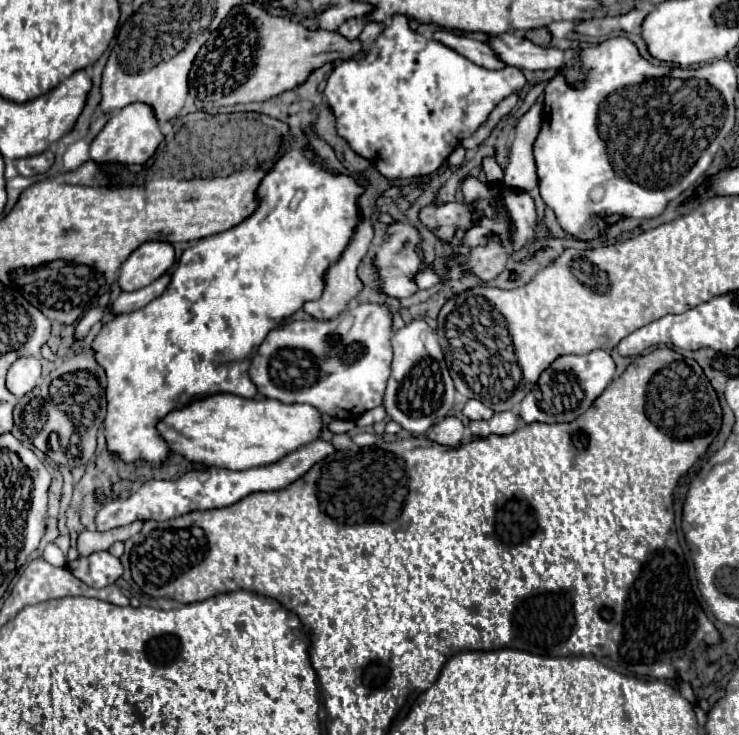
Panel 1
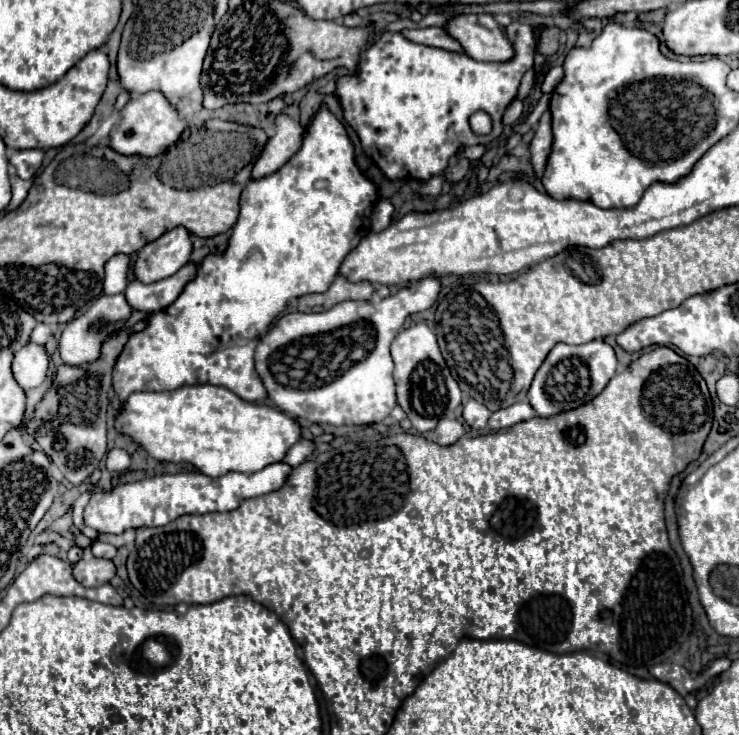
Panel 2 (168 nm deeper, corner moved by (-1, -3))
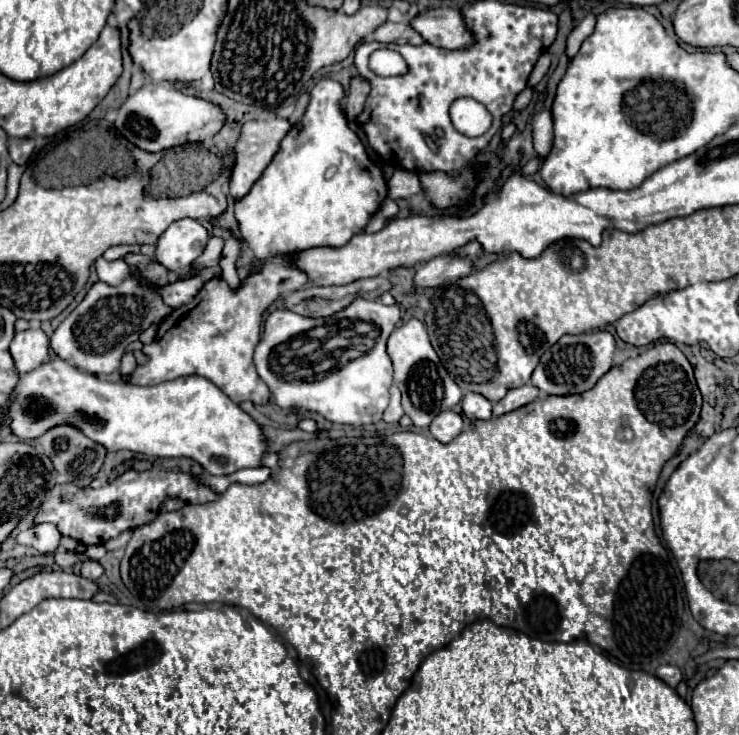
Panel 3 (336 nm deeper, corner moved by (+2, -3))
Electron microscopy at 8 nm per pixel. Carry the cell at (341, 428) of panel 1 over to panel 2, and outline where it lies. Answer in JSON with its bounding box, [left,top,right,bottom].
[284,438,316,466]

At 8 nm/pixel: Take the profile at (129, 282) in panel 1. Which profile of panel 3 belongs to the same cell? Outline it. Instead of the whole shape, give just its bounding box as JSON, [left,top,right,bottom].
[155,218,209,270]

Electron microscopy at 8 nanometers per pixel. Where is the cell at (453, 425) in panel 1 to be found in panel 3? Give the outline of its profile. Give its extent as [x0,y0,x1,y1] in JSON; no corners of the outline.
[429,410,463,442]

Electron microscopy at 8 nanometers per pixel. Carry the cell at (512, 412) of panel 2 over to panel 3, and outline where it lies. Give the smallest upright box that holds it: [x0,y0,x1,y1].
[493,384,541,416]

